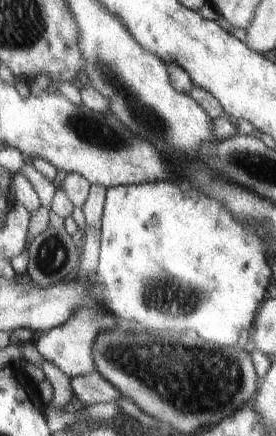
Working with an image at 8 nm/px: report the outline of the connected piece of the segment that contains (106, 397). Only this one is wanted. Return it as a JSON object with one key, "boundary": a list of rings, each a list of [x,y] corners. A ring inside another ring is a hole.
{"boundary":[[[99,371],[72,379],[75,402],[79,407],[99,402],[117,402],[122,392],[116,389]]]}

